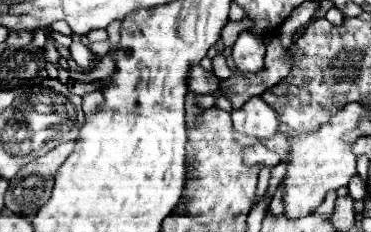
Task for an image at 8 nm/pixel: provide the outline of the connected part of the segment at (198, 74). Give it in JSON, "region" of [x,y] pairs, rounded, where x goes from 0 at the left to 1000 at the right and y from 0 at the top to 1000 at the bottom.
{"region":[[[542,280],[520,289],[515,306],[515,332],[509,332],[509,392],[520,401],[585,401],[590,384],[590,341],[553,306]]]}

